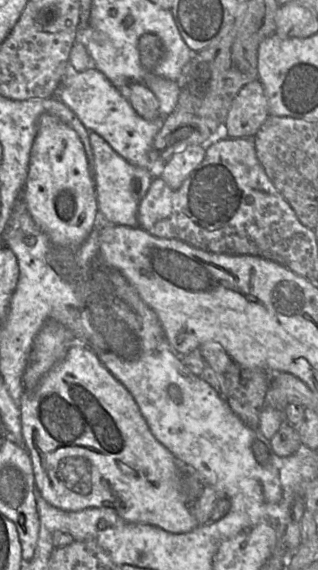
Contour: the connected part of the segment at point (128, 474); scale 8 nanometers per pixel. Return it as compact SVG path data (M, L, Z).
M85 345L71 347L62 361L56 364L33 390L24 390L19 400L23 445L27 450L34 473L36 492L50 505L64 511L78 511L89 507L110 507L130 523L148 524L171 533L191 532L200 526L193 515L193 505L200 497L205 483L197 471L178 460L150 431L138 404L128 389L100 362Z

